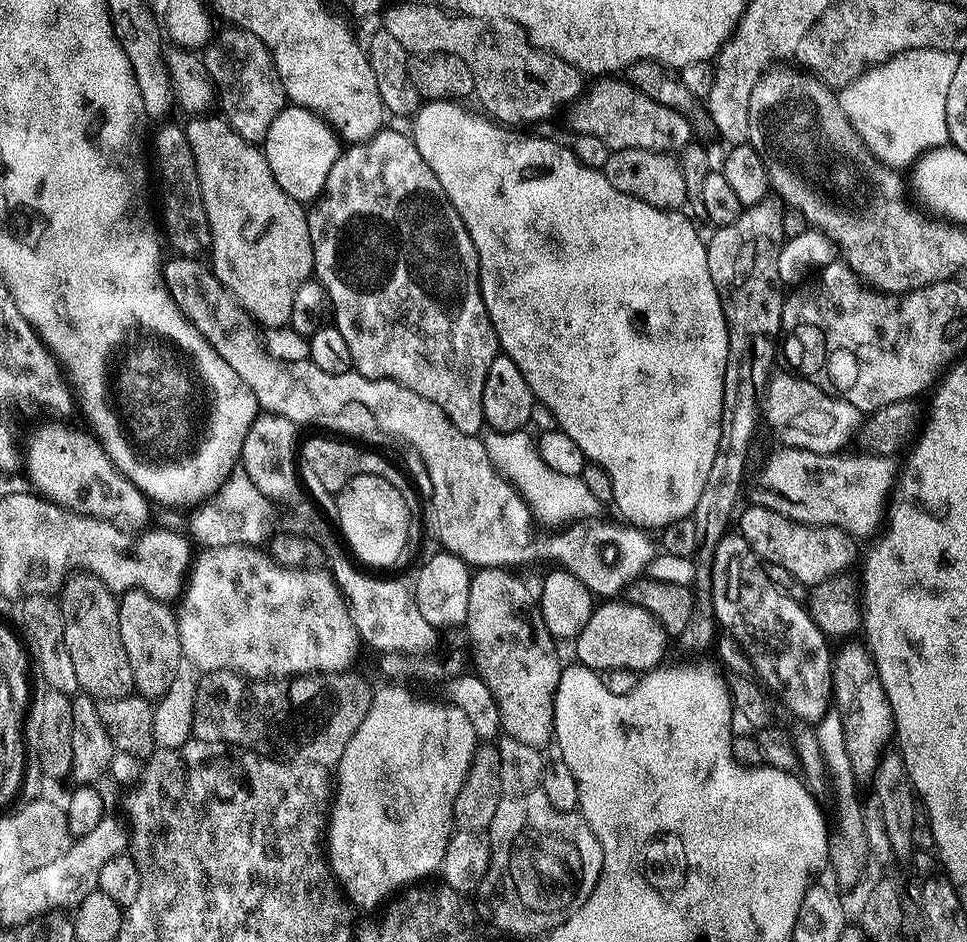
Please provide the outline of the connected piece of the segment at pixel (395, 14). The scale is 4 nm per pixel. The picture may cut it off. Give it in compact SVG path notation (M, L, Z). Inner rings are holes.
M426 2L420 4L392 4L383 9L383 31L389 32L397 42L410 54L425 56L441 52L454 54L454 58L462 58L470 74L474 78L474 96L480 99L480 104L485 108L487 115L493 121L504 126L524 126L520 124L536 124L552 115L562 104L567 105L580 95L582 91L582 73L573 64L567 64L562 58L554 54L535 48L528 33L518 24L511 24L508 20L499 22L483 20L473 16L453 14L443 8L435 8Z

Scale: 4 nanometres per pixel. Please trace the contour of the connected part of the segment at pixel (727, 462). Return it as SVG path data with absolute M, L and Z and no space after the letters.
M769 198L758 202L757 204L747 205L741 211L739 218L734 222L730 222L730 226L722 226L716 228L712 235L707 237L706 243L708 246L708 265L710 266L710 278L714 278L714 290L718 290L718 298L722 302L722 314L726 318L726 330L728 331L728 361L726 362L726 378L724 379L724 409L722 410L722 434L718 434L718 450L714 453L714 462L710 466L706 477L706 486L702 489L702 495L698 497L698 506L692 511L692 521L696 527L698 537L698 550L695 554L696 562L696 578L694 581L694 595L696 597L696 608L702 610L711 609L712 607L712 563L714 562L714 550L718 550L718 542L722 542L722 538L729 535L730 528L728 523L733 523L734 513L737 511L736 503L740 500L740 487L744 484L744 471L748 468L748 451L752 448L752 435L756 432L756 423L762 420L762 401L764 399L765 391L768 387L770 377L773 375L774 367L772 363L775 362L776 356L778 360L778 341L782 336L782 329L780 323L782 322L782 310L784 309L784 301L786 299L786 286L781 282L778 274L778 258L780 251L786 239L783 232L783 218L786 211L786 204L779 198Z

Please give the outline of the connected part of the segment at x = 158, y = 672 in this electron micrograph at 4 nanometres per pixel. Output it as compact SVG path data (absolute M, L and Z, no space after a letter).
M125 592L119 601L118 626L122 634L122 646L126 646L126 658L130 658L134 689L145 700L155 702L166 694L166 690L170 690L170 682L174 682L182 667L176 615L165 601L156 600L145 592Z

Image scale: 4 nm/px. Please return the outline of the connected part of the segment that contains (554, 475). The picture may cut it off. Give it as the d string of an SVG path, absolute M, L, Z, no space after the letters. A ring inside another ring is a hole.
M527 431L483 433L484 449L490 462L497 472L520 493L521 498L528 504L532 519L537 525L545 524L552 530L560 530L577 522L588 522L602 512L602 506L586 490L586 482L579 476L558 474L558 470L550 470L546 462L542 462L542 454L538 454L536 441ZM561 527L561 528L560 528Z

